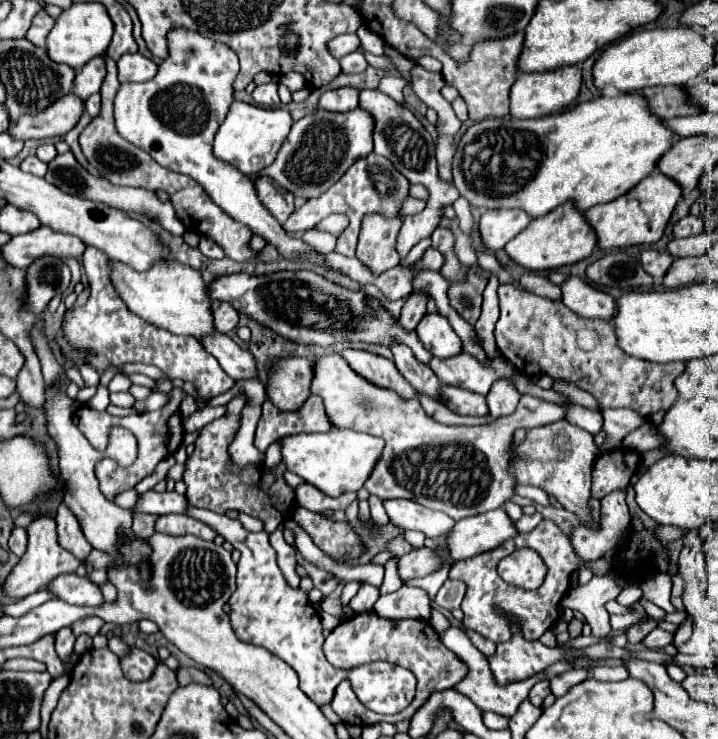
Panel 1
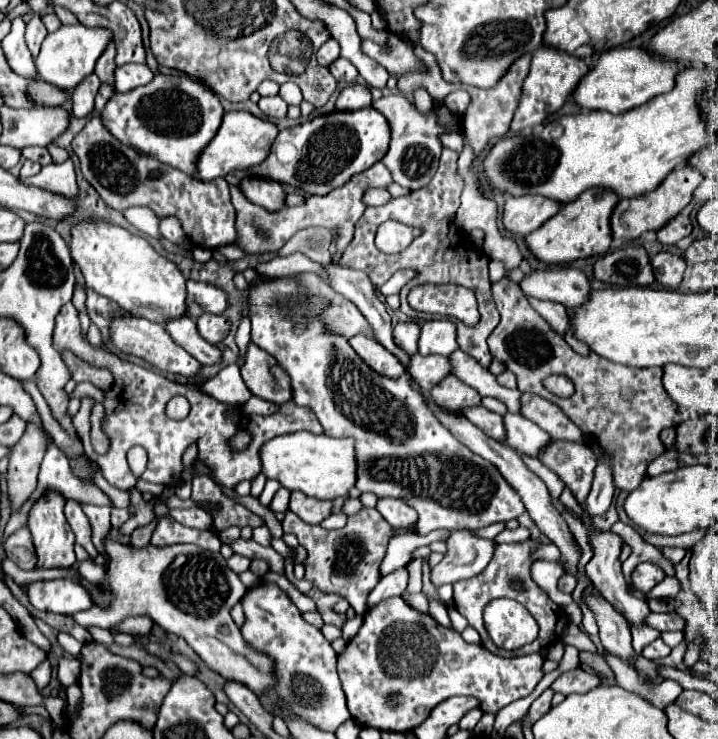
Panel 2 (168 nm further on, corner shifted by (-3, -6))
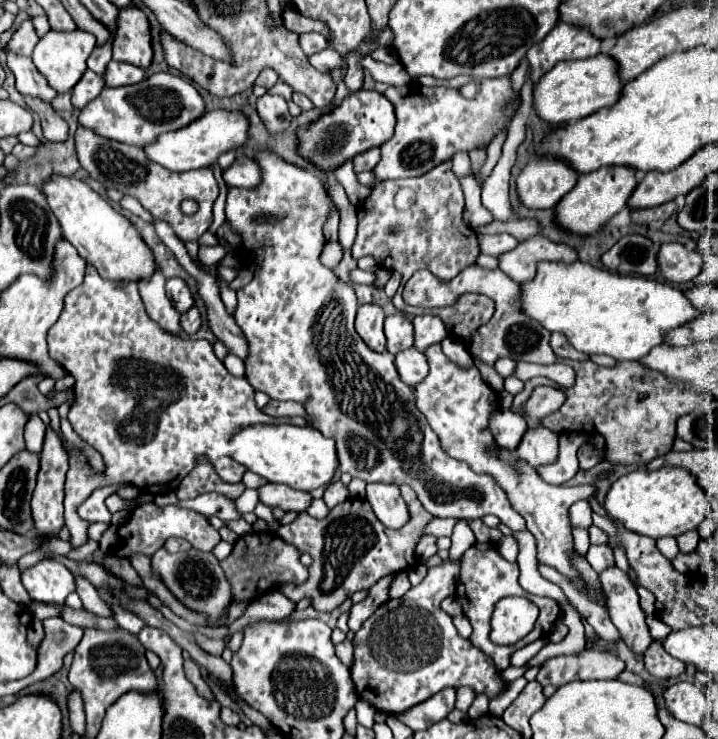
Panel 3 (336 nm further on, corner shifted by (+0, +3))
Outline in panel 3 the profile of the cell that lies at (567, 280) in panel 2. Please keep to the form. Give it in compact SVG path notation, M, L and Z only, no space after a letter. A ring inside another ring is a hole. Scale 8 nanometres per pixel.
M534 236L530 240L518 242L516 248L498 256L498 268L508 274L514 282L526 282L536 276L536 262L574 262L578 258L576 250L566 244L556 244L544 236Z

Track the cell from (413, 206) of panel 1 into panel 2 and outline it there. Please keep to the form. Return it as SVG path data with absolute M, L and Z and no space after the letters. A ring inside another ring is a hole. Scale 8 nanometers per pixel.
M367 189L363 201L365 205L385 205L391 199L391 193L387 189Z

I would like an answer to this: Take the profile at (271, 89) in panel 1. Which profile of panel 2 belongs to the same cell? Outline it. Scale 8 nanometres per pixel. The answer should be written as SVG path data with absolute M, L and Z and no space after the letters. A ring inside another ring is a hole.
M275 95L275 97L261 97L261 99L259 99L259 109L261 109L267 117L277 117L277 119L281 119L281 117L287 115L287 103L285 103L279 95Z

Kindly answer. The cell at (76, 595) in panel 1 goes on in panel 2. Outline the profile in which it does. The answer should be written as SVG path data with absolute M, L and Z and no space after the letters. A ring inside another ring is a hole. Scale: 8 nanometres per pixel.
M51 579L29 583L29 601L39 611L71 615L91 609L91 593L71 579Z

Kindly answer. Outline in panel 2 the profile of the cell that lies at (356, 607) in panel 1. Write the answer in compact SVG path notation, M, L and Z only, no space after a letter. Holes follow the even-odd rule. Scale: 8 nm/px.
M361 509L359 513L347 519L347 525L343 529L327 531L321 525L309 525L295 513L287 511L281 525L285 533L295 533L299 545L307 549L305 579L311 579L313 585L325 593L341 595L351 603L357 615L363 615L367 611L367 597L381 579L379 565L385 557L387 543L393 535L393 527L387 525L381 513L377 509Z

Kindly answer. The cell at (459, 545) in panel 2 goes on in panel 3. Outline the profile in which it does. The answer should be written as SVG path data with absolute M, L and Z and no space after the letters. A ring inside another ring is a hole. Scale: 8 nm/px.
M450 560L430 568L422 584L412 586L398 600L384 602L356 632L350 674L358 696L374 708L398 714L428 700L446 686L470 686L474 692L484 692L490 698L508 688L492 660L474 648L470 640L460 638L452 618L440 608L440 602L454 592L458 572L460 562Z

